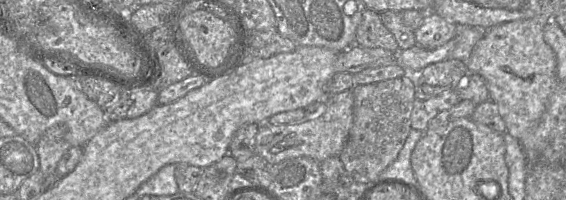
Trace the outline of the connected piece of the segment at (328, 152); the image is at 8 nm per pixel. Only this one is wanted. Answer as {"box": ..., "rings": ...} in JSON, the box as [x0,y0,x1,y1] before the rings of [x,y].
{"box":[255,91,353,165],"rings":[[[344,91],[325,97],[326,109],[316,118],[297,124],[260,124],[255,139],[255,154],[271,165],[297,157],[309,157],[321,163],[329,157],[339,156],[353,125],[353,103],[352,91]]]}

